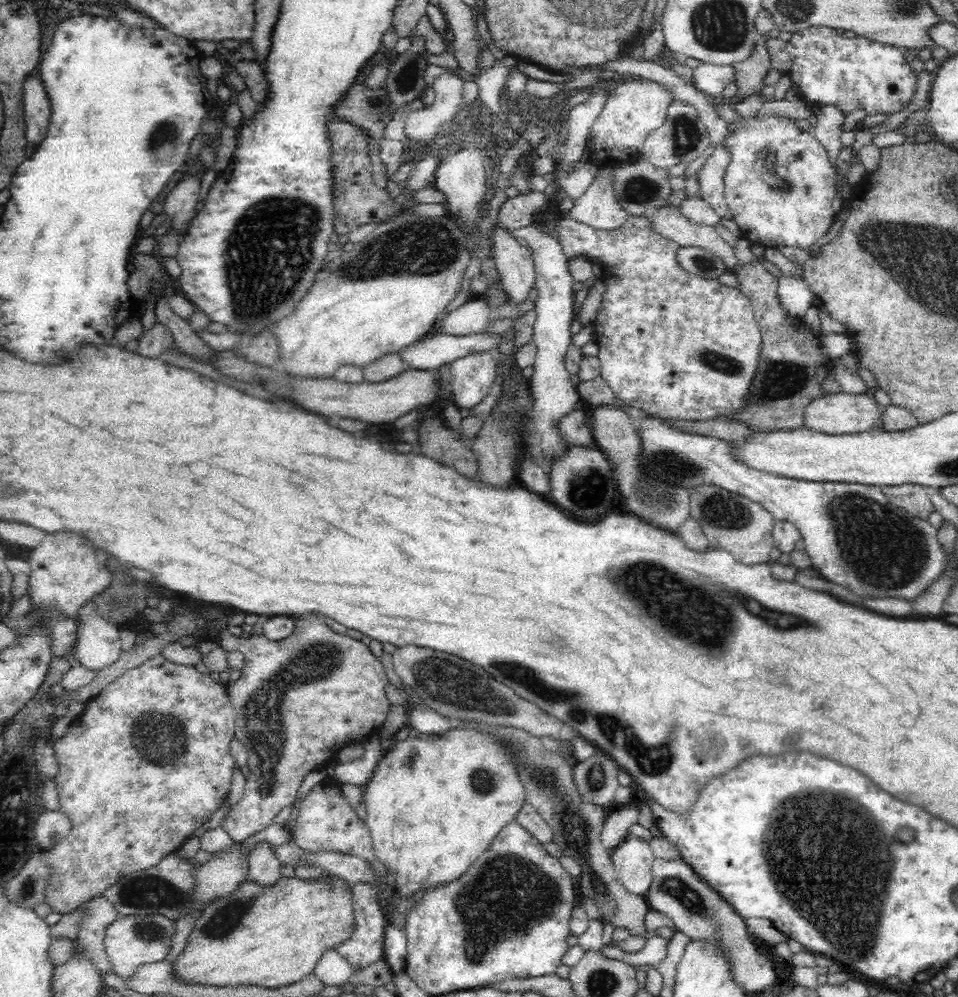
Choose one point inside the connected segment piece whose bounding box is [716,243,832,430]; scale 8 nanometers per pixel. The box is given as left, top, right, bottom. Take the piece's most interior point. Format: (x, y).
(790, 368)

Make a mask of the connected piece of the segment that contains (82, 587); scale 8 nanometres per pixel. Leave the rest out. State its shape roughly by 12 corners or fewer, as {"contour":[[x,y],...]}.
{"contour":[[47,534],[28,555],[37,610],[75,620],[112,580],[96,548]]}

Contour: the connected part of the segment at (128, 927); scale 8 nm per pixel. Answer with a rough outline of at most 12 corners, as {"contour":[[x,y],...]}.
{"contour":[[160,914],[119,916],[105,954],[122,979],[165,960],[175,934]]}

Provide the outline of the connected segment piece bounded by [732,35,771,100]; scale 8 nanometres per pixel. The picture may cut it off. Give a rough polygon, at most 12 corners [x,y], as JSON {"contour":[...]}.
{"contour":[[759,35],[752,52],[734,63],[737,98],[762,90],[771,67],[769,35]]}

